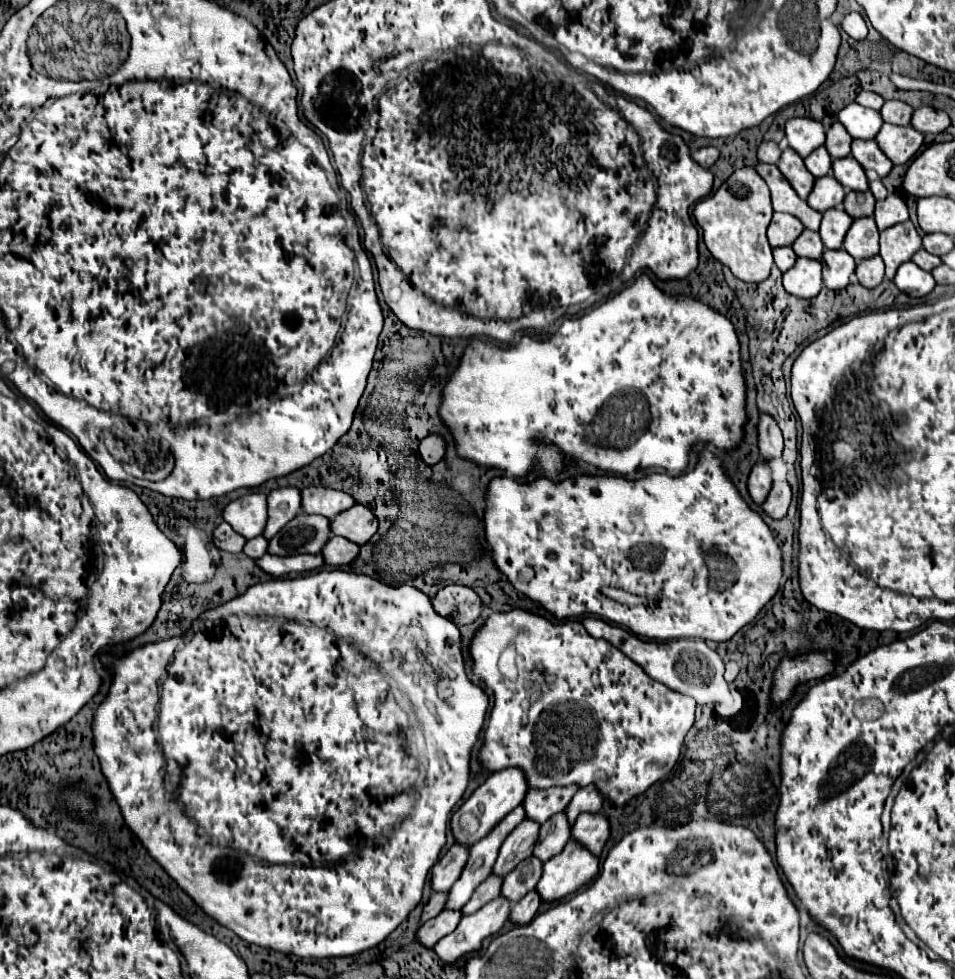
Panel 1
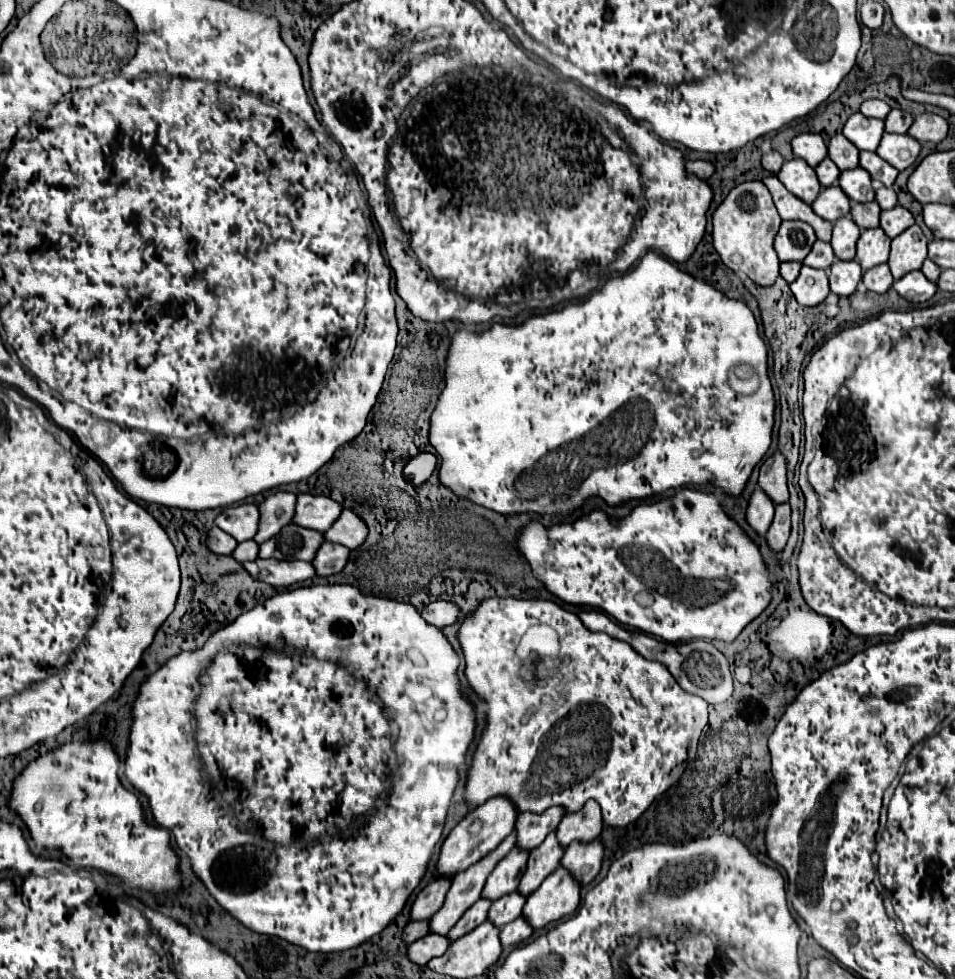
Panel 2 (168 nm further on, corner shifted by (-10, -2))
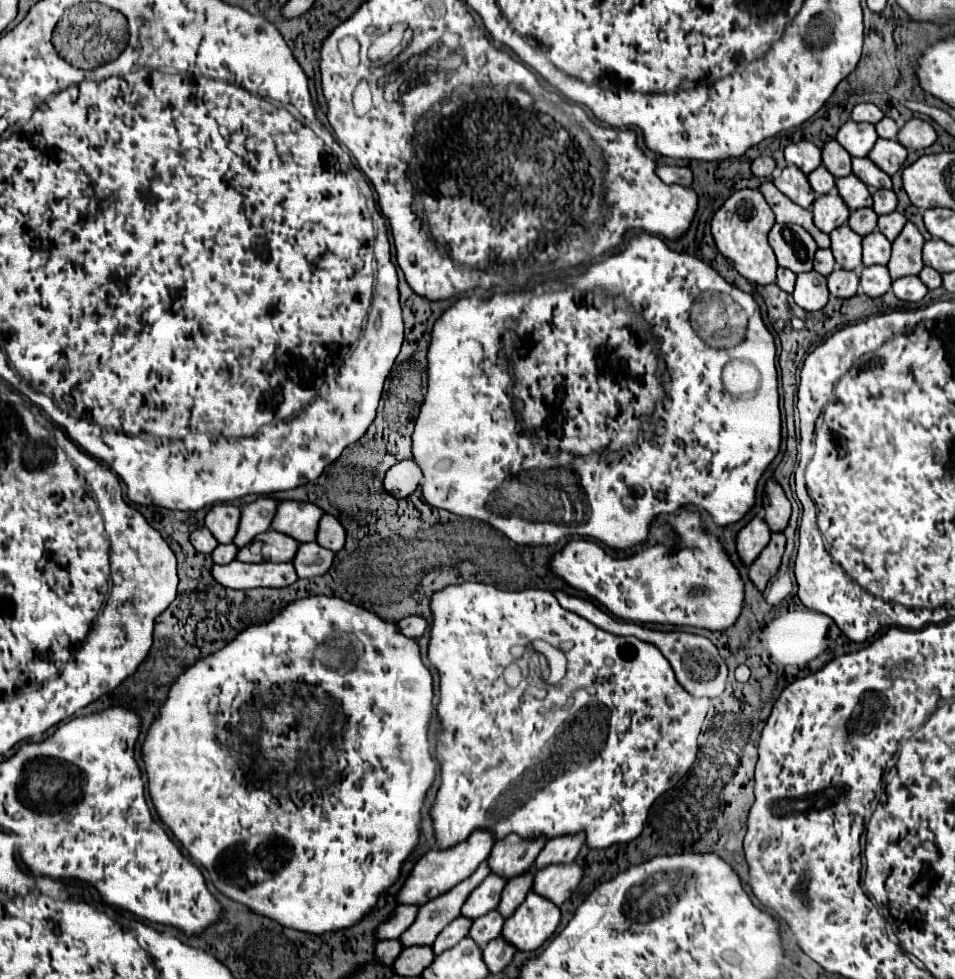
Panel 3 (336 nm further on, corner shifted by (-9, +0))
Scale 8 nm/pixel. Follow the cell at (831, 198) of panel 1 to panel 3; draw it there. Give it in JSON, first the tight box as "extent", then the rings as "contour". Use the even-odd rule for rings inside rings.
{"extent":[812,193,850,233],"contour":[[[830,193],[824,197],[816,197],[816,201],[812,203],[812,213],[814,213],[814,225],[822,233],[830,233],[848,221],[850,209],[846,207],[846,203],[838,193]]]}

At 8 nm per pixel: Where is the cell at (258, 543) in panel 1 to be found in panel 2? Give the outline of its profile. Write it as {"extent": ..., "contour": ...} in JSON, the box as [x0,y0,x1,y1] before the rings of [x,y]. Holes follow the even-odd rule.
{"extent":[233,539,259,563],"contour":[[[253,539],[239,543],[237,549],[235,549],[235,553],[233,553],[233,557],[235,557],[237,561],[241,561],[241,563],[245,563],[245,561],[255,561],[255,559],[259,557],[259,543],[253,541]]]}

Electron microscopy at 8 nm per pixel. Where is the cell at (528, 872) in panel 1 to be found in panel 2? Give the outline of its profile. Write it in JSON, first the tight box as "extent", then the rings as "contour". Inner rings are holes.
{"extent":[489,891,527,925],"contour":[[[513,891],[513,893],[507,893],[503,895],[499,901],[495,901],[495,905],[491,905],[489,909],[489,921],[497,923],[497,925],[507,925],[509,921],[513,921],[515,917],[521,915],[523,907],[525,907],[525,901],[527,897]]]}

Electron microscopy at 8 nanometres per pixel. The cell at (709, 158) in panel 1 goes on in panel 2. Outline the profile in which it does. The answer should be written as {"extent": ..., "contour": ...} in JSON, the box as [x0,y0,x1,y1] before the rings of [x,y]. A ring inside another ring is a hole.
{"extent":[687,161,715,179],"contour":[[[687,161],[687,171],[699,179],[709,179],[715,173],[715,165],[711,161]]]}

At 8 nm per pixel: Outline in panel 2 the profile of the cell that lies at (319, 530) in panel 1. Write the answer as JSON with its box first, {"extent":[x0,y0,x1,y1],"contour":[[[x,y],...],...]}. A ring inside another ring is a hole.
{"extent":[259,523,325,561],"contour":[[[289,523],[281,529],[279,535],[271,537],[271,541],[265,541],[259,547],[259,557],[313,561],[319,547],[323,545],[323,541],[325,541],[325,537],[321,531]]]}

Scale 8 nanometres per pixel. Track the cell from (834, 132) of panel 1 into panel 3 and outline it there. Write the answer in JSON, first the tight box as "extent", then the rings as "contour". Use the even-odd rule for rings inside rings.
{"extent":[822,141,852,179],"contour":[[[830,141],[824,145],[822,163],[834,175],[834,179],[840,179],[840,177],[846,177],[852,173],[850,153],[838,141]]]}

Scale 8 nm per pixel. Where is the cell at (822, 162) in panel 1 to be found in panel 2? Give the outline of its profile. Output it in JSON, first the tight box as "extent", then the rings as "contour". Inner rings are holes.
{"extent":[815,157,839,187],"contour":[[[825,157],[817,167],[815,167],[815,171],[817,171],[817,177],[819,177],[819,181],[821,181],[821,185],[825,185],[825,187],[829,187],[829,185],[833,185],[837,179],[839,179],[839,169],[837,169],[837,165],[829,159],[829,157]]]}

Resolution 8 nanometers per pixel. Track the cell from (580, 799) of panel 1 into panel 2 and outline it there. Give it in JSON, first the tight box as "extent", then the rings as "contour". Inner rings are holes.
{"extent":[557,801,603,845],"contour":[[[587,801],[583,805],[583,809],[579,809],[577,813],[567,813],[563,817],[563,821],[557,827],[557,837],[561,841],[561,845],[569,845],[575,839],[583,839],[583,841],[591,841],[595,837],[599,837],[603,831],[603,817],[601,817],[601,807],[595,801]]]}

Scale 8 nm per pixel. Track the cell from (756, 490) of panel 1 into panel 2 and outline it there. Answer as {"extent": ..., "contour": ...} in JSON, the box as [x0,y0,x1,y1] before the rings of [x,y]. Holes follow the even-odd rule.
{"extent":[747,487,775,535],"contour":[[[757,487],[749,499],[749,509],[747,509],[747,521],[749,525],[759,533],[759,535],[765,535],[769,525],[771,525],[771,519],[773,519],[773,513],[775,513],[775,503],[773,499],[761,489]]]}

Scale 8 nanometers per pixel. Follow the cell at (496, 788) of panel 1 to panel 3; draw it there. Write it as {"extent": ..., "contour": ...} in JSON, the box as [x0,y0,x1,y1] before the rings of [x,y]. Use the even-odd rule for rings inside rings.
{"extent":[396,831,494,907],"contour":[[[476,831],[470,839],[466,839],[466,843],[458,843],[458,847],[450,847],[450,851],[438,851],[438,849],[428,851],[412,867],[410,875],[406,877],[402,889],[396,895],[396,901],[402,905],[422,907],[424,903],[428,903],[428,899],[436,899],[444,895],[446,891],[450,891],[452,887],[456,887],[460,881],[464,881],[468,875],[476,871],[476,867],[486,859],[486,855],[490,855],[492,845],[494,839],[490,839],[486,831]]]}

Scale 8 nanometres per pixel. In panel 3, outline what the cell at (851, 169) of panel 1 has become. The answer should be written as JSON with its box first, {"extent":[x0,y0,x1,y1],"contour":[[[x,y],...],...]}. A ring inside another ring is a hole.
{"extent":[836,175,872,211],"contour":[[[854,175],[836,179],[836,189],[850,211],[856,211],[862,207],[872,207],[872,195],[868,193],[868,187],[862,181],[854,179]]]}

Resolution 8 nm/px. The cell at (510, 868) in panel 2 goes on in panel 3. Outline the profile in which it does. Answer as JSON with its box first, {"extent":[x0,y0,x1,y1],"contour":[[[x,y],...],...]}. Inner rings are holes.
{"extent":[460,875,506,919],"contour":[[[488,875],[482,881],[482,885],[466,899],[460,915],[466,919],[478,919],[494,911],[498,907],[498,899],[504,885],[506,885],[506,879],[494,879],[494,875]]]}

